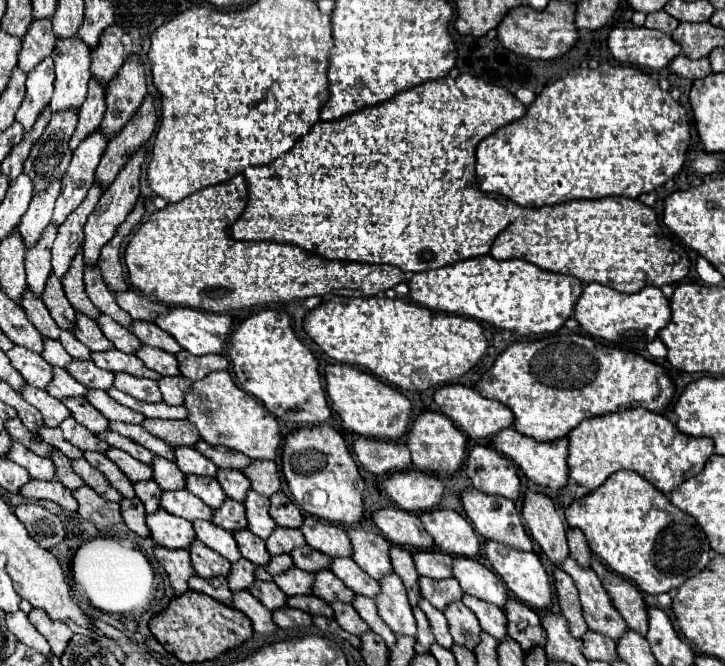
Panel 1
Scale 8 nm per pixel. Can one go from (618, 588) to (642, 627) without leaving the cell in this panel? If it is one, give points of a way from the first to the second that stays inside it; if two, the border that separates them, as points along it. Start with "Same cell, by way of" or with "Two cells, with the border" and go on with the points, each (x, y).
Same cell, by way of (626, 612)

